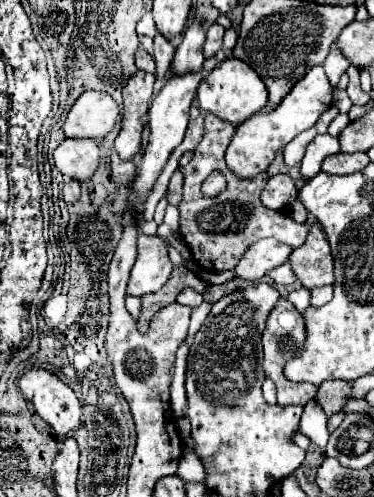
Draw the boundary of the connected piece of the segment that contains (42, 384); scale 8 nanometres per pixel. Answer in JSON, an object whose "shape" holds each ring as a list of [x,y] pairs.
{"shape":[[[28,370],[20,378],[22,394],[34,404],[34,410],[44,418],[54,432],[64,438],[82,424],[82,404],[56,374],[46,370]]]}

